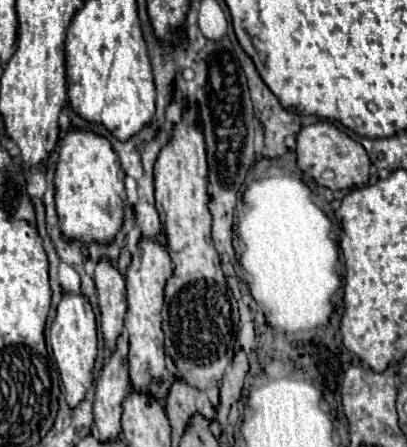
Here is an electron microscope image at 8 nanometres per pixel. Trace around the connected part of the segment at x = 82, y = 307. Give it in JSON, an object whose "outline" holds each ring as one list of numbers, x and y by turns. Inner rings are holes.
{"outline":[[82,295,62,297,56,319,50,327,50,343,66,389,66,403,70,409,76,409,78,403,86,399,86,393,94,387,92,369,96,361,96,319,90,303]]}

